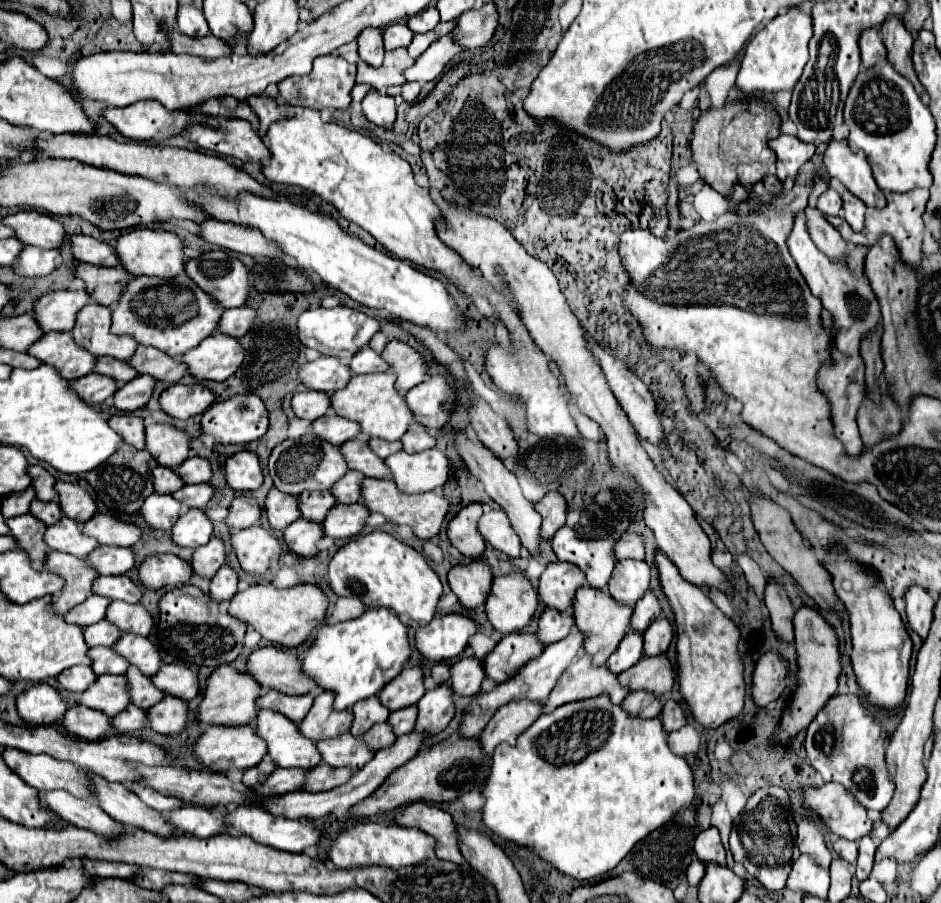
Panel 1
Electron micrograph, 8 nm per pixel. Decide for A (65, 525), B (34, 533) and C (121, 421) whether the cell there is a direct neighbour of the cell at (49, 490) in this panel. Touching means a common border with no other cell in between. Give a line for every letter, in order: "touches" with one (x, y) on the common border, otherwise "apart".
A: apart
B: apart
C: apart

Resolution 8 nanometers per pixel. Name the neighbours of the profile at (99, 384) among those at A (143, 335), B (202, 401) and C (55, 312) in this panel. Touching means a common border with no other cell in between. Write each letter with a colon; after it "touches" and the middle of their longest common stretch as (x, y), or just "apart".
A: apart
B: apart
C: apart

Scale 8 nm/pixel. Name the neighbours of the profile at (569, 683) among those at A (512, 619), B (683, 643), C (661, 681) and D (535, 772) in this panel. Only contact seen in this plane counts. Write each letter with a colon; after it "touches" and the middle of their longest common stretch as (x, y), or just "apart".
A: apart
B: apart
C: touches (623, 683)
D: touches (586, 698)

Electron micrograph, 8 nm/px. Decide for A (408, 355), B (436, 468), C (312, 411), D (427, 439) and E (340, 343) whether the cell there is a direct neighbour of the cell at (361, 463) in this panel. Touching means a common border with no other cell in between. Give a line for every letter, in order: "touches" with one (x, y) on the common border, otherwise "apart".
A: apart
B: touches (388, 467)
C: apart
D: apart
E: apart

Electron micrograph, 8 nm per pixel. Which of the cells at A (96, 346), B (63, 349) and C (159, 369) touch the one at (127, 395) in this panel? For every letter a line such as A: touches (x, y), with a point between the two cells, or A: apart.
A: apart
B: apart
C: touches (149, 375)

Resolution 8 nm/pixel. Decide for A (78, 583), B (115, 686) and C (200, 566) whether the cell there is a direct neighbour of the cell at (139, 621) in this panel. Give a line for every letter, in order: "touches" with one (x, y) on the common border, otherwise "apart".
A: apart
B: apart
C: apart

